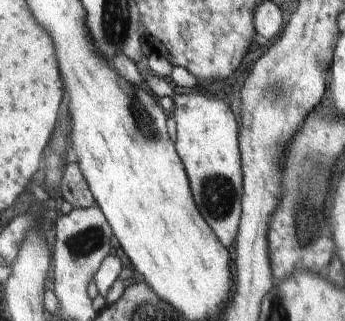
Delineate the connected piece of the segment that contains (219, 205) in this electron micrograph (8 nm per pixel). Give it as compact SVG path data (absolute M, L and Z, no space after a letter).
M174 94L172 102L172 118L176 122L174 150L188 178L192 202L216 240L228 250L236 242L242 212L242 164L238 150L240 128L230 106L224 100L206 98L202 94Z

